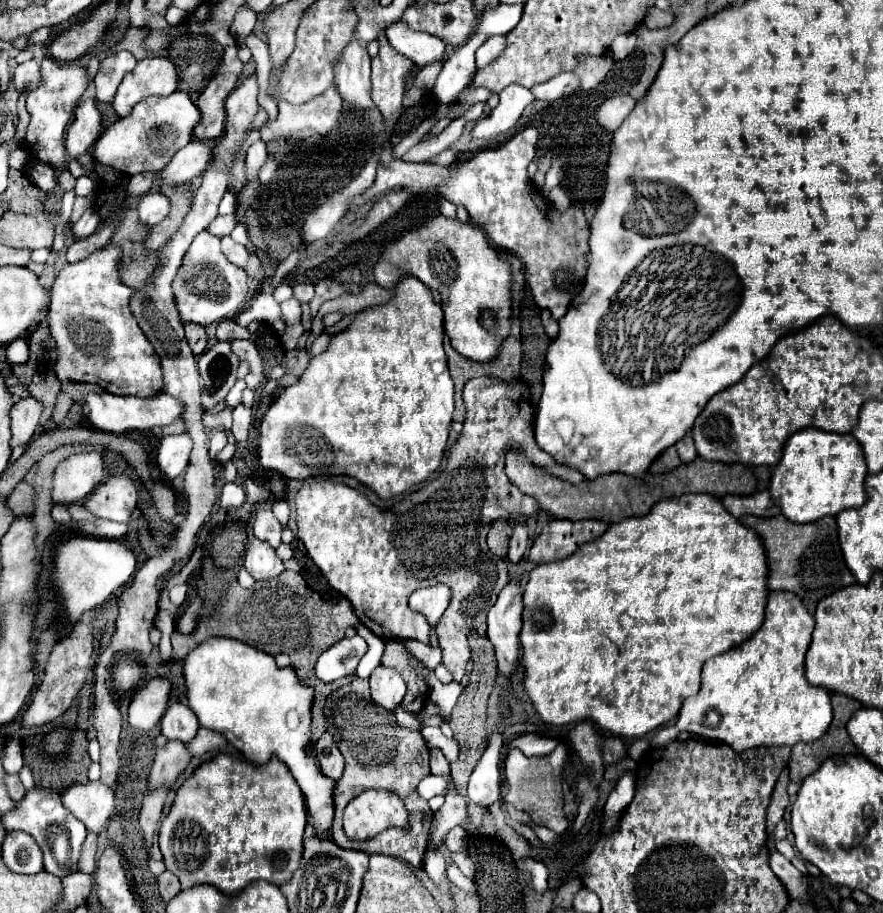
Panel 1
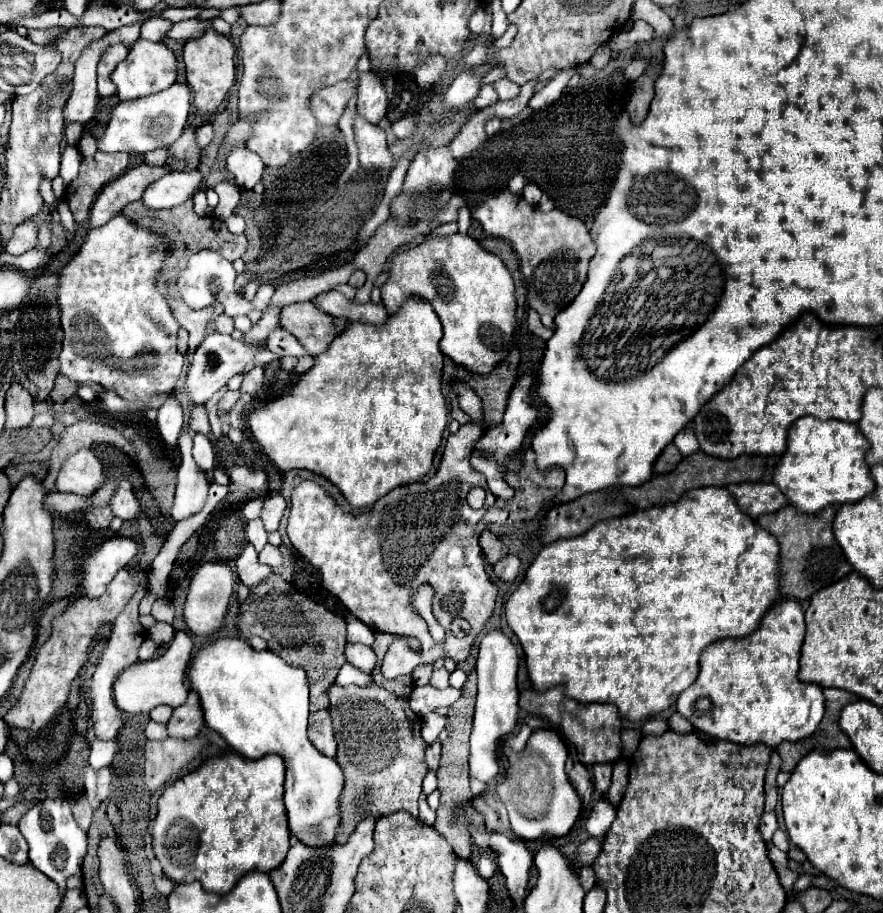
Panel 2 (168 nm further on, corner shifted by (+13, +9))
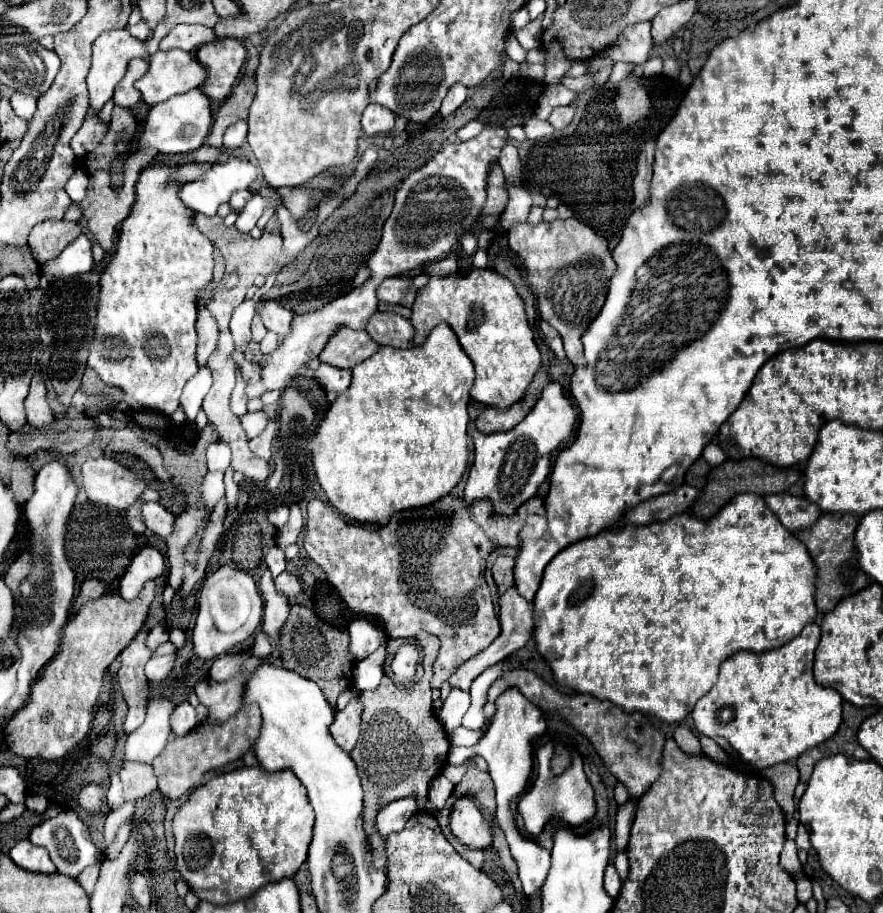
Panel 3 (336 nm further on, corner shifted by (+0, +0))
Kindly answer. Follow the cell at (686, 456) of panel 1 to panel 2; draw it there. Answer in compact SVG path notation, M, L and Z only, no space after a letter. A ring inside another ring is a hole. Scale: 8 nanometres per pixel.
M686 426L684 430L680 430L676 434L674 444L678 446L678 450L680 450L682 456L690 456L690 454L694 454L698 450L698 440L696 440L696 436L694 436L694 432L692 432L690 426Z

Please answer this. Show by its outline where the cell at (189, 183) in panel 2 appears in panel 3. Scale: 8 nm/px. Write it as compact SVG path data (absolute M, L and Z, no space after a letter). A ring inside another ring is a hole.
M231 157L227 163L209 169L205 177L185 183L181 187L181 201L197 213L213 217L221 203L227 203L235 191L249 189L257 179L259 171L247 157Z

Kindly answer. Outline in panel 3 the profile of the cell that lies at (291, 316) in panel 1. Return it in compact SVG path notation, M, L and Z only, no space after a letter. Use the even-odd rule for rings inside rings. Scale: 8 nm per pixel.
M341 327L327 343L323 353L319 355L321 363L329 363L339 369L353 369L361 361L369 359L379 349L379 343L375 343L367 331L353 331L347 327Z

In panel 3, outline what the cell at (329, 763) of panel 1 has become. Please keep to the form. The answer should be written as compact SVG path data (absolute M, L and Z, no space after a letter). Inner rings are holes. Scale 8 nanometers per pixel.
M355 691L355 697L347 703L345 709L337 711L335 721L331 725L331 735L333 735L335 743L347 753L351 753L351 749L355 747L355 743L359 739L361 713L363 713L363 705L359 699L359 691Z

